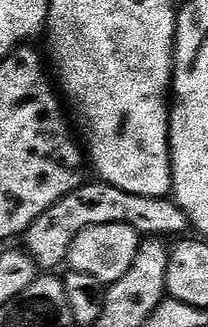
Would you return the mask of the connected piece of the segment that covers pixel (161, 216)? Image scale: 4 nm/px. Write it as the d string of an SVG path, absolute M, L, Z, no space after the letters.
M86 182L51 206L51 210L35 218L33 225L23 234L23 248L38 269L57 270L60 264L68 261L71 242L75 242L75 238L83 234L87 226L108 224L126 224L145 238L177 238L191 228L189 215L172 198L143 198L139 194L127 194L127 190L119 190L119 186Z

